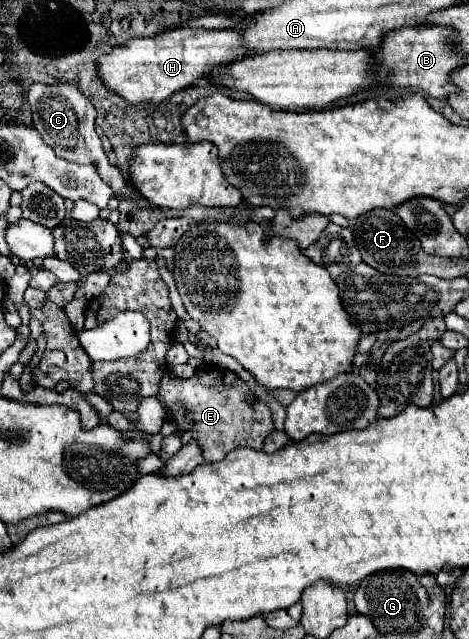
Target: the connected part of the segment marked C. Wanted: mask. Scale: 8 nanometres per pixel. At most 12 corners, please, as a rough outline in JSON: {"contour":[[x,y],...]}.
{"contour":[[34,83],[32,121],[58,157],[96,165],[134,199],[94,131],[96,109],[74,85]]}

